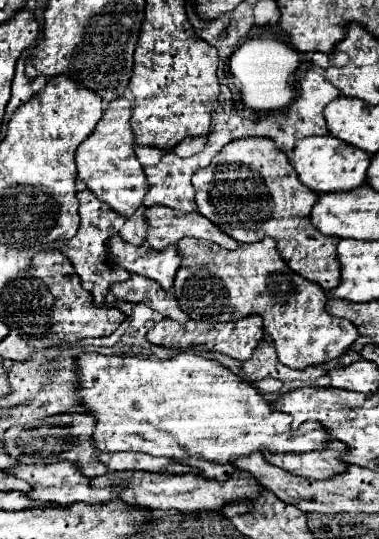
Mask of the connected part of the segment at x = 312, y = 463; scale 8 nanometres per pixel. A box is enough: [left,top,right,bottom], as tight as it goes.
[263,439,347,479]

